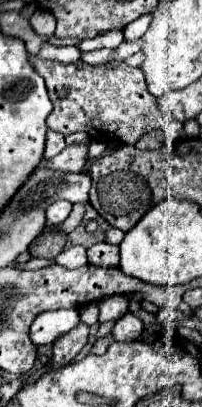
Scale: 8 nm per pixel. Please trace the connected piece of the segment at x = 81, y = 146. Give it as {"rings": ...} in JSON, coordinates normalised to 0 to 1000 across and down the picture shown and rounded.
{"rings":[[[361,351],[361,356],[332,356],[252,396],[223,396],[223,405],[252,415],[292,415],[292,420],[391,425],[411,420],[431,400],[431,371],[441,371],[441,351]]]}

